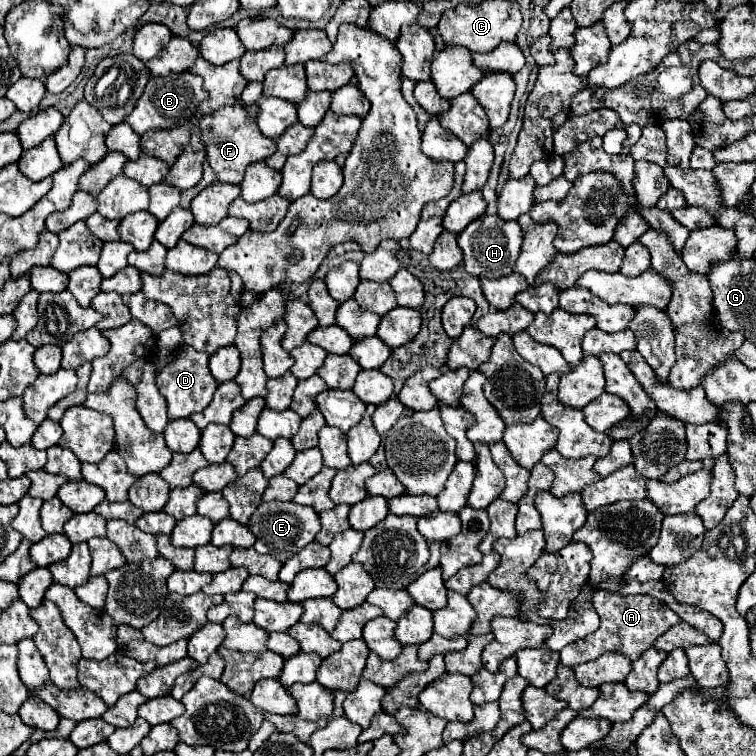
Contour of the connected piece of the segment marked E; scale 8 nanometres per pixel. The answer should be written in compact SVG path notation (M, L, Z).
M261 501L255 513L251 515L249 529L257 537L253 549L257 553L267 553L277 561L285 563L289 557L297 555L305 545L315 541L315 533L321 529L319 513L309 507L301 507L293 501Z

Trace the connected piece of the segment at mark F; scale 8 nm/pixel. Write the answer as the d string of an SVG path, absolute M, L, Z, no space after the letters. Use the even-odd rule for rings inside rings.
M222 107L217 113L205 115L201 121L201 137L207 147L207 161L221 183L241 183L249 163L263 161L271 157L277 149L277 143L265 137L255 121L247 121L247 111L244 107Z

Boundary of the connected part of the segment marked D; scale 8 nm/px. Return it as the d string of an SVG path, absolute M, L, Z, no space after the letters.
M181 345L177 349L177 357L173 363L169 363L159 375L157 375L157 387L161 391L161 395L165 397L167 401L167 409L169 409L169 419L181 419L181 417L191 417L193 413L201 413L215 389L217 389L217 381L213 379L211 371L209 371L209 355L207 353L201 353L189 345Z

